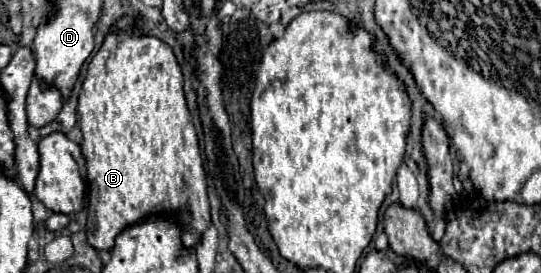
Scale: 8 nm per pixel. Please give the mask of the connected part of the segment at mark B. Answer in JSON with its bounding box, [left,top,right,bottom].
[79,17,209,249]

